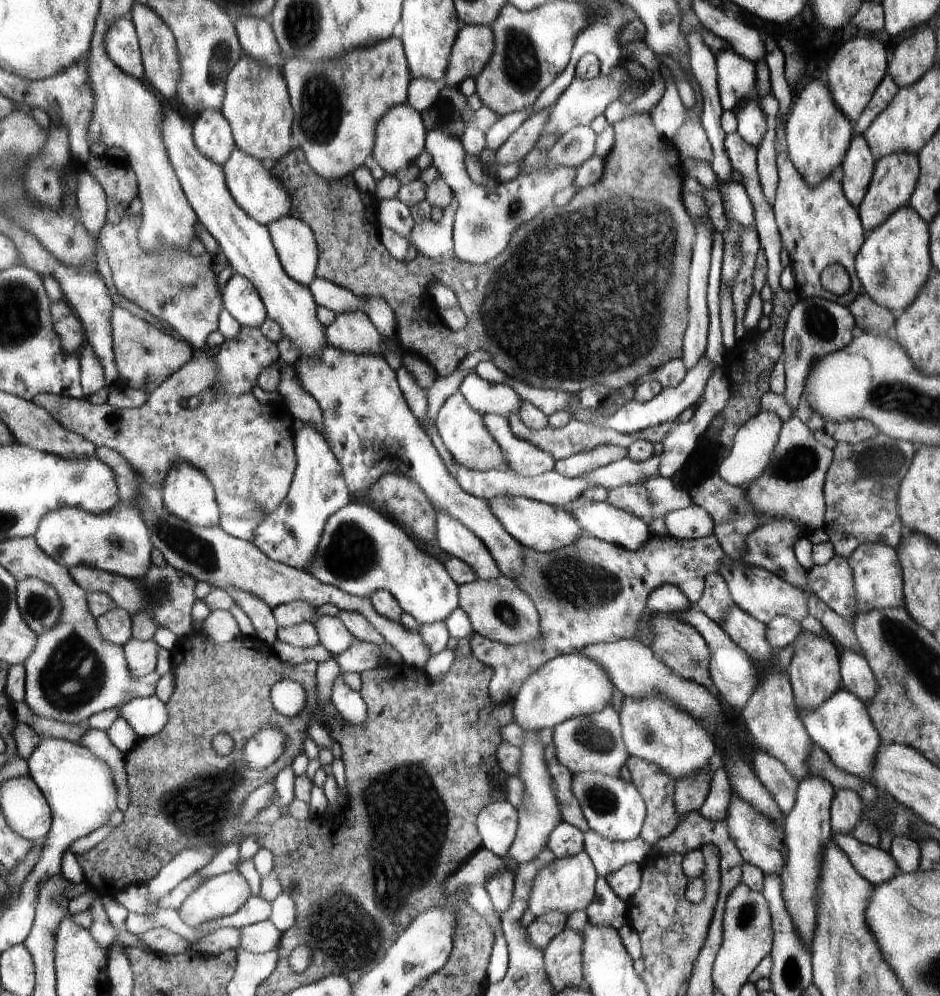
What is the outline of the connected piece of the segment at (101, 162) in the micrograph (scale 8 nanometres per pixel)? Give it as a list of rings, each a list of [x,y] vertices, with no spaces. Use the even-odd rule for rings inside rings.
[[[106,157],[90,158],[86,165],[89,173],[102,185],[107,196],[107,222],[118,224],[130,202],[136,201],[137,177],[126,164]]]

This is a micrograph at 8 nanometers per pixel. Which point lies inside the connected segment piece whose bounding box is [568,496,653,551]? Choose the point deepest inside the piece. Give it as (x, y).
(604, 521)

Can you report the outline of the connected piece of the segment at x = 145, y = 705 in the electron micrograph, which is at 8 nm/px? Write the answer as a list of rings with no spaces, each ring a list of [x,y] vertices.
[[[155,694],[130,699],[118,709],[138,739],[150,738],[160,732],[168,716],[166,705]]]

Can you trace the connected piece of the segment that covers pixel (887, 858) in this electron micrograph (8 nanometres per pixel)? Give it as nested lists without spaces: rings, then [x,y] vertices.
[[[833,833],[832,840],[843,850],[853,867],[874,887],[888,882],[899,871],[892,855],[879,846],[868,846],[846,833]]]

